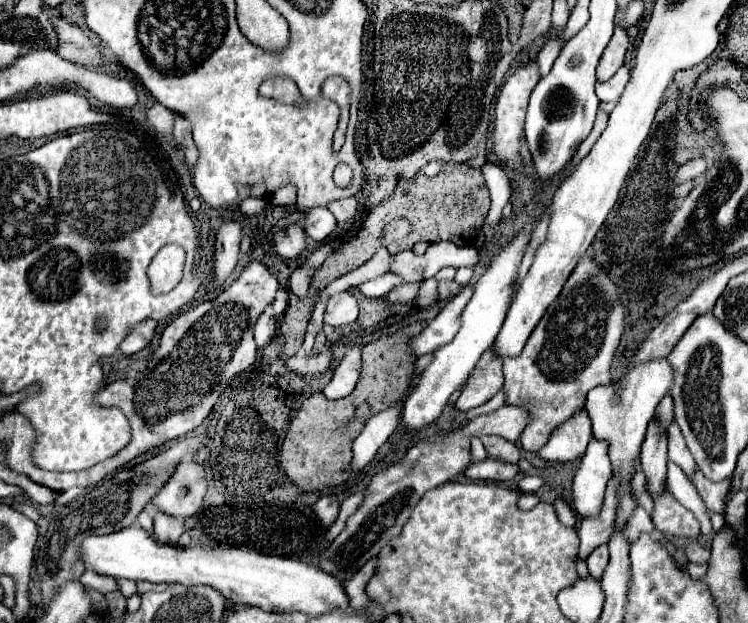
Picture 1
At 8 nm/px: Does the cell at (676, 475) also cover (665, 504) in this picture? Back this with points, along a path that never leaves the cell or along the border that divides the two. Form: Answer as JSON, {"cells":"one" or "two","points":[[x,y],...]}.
{"cells":"two","points":[[666,483],[672,495],[684,507],[687,507],[692,513],[696,514],[701,523],[701,535]]}

